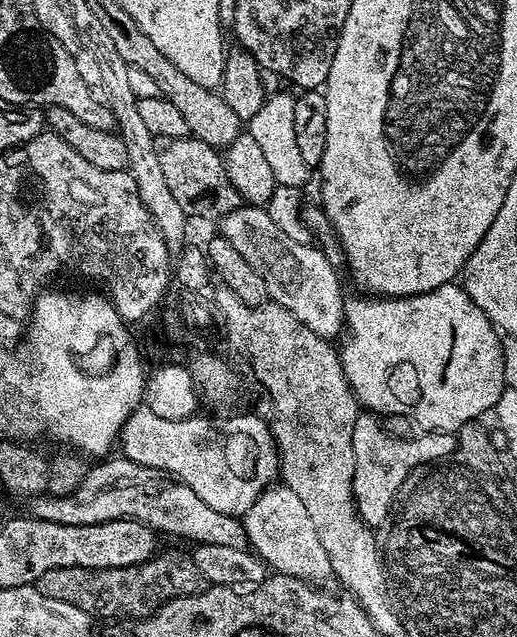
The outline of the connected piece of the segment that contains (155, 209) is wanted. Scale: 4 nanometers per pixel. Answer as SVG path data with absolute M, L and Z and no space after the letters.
M121 114L123 120L115 120L117 133L125 140L125 148L129 152L127 161L127 170L135 178L137 192L151 214L151 219L155 222L156 228L161 232L161 236L167 242L168 251L178 252L183 249L187 234L188 215L184 214L181 204L173 200L173 192L169 192L169 184L165 180L165 172L161 172L159 163L159 152L157 149L157 140L145 128L142 120L137 120L135 114Z

